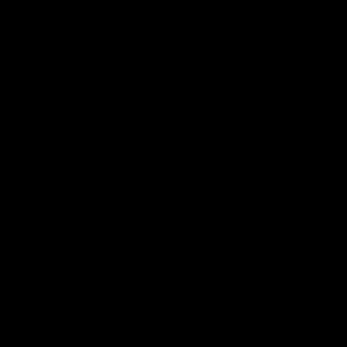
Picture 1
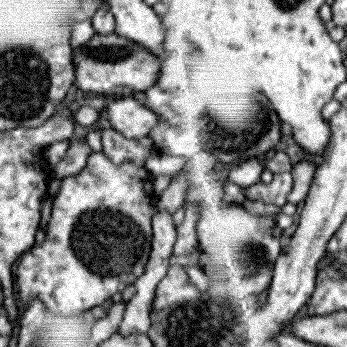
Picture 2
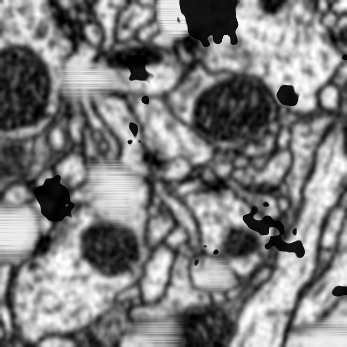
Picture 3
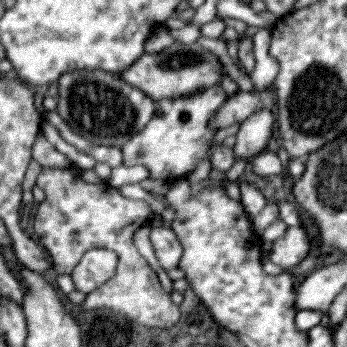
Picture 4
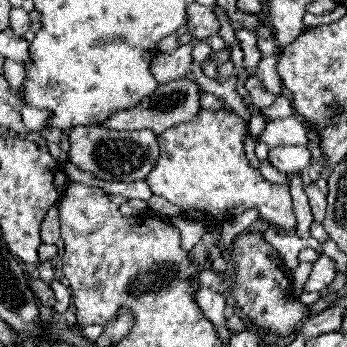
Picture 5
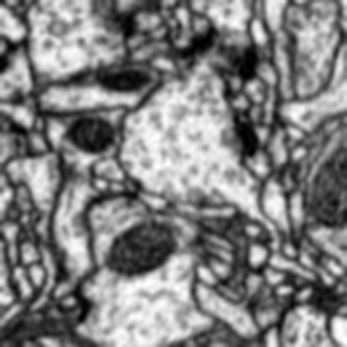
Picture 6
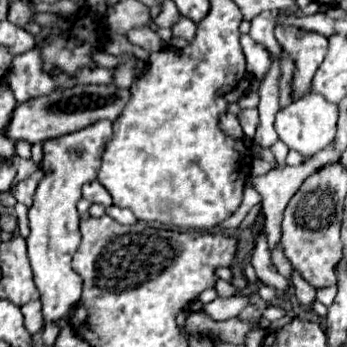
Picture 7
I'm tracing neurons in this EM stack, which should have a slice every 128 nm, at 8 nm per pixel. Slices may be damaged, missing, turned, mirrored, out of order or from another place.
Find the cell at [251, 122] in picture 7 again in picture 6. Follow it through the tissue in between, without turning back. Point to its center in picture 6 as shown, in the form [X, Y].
[253, 88]

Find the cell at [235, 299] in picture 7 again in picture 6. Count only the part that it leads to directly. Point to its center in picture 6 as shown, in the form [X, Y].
[273, 277]

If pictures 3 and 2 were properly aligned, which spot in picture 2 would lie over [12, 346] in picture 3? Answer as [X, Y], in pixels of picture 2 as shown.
[5, 337]

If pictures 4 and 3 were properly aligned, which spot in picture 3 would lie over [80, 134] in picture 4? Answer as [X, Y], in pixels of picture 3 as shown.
[249, 140]

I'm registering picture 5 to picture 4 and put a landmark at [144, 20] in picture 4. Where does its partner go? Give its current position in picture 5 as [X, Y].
[149, 56]

